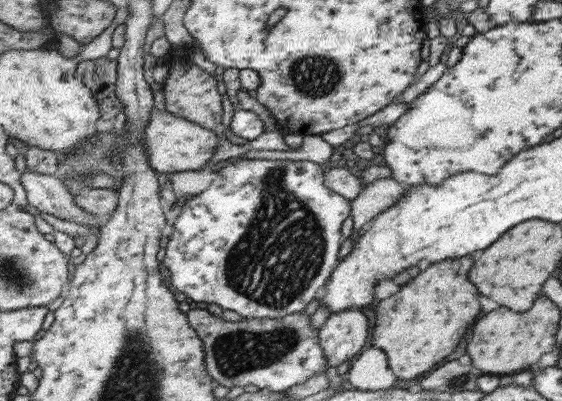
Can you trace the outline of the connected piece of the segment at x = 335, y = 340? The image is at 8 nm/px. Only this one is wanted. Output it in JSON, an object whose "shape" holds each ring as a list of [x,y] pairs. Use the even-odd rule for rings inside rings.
{"shape":[[[363,309],[341,310],[331,314],[319,330],[326,365],[337,366],[353,361],[363,351],[369,339],[369,319]]]}

